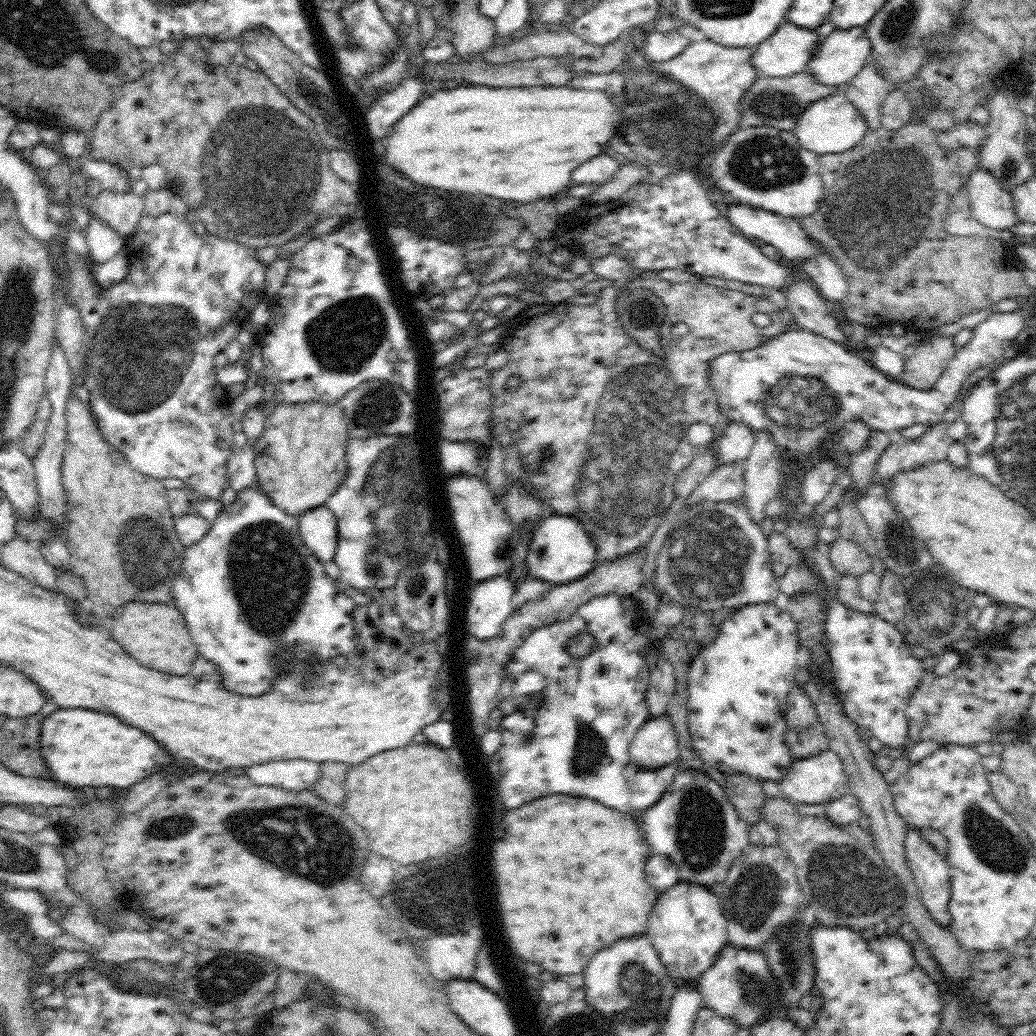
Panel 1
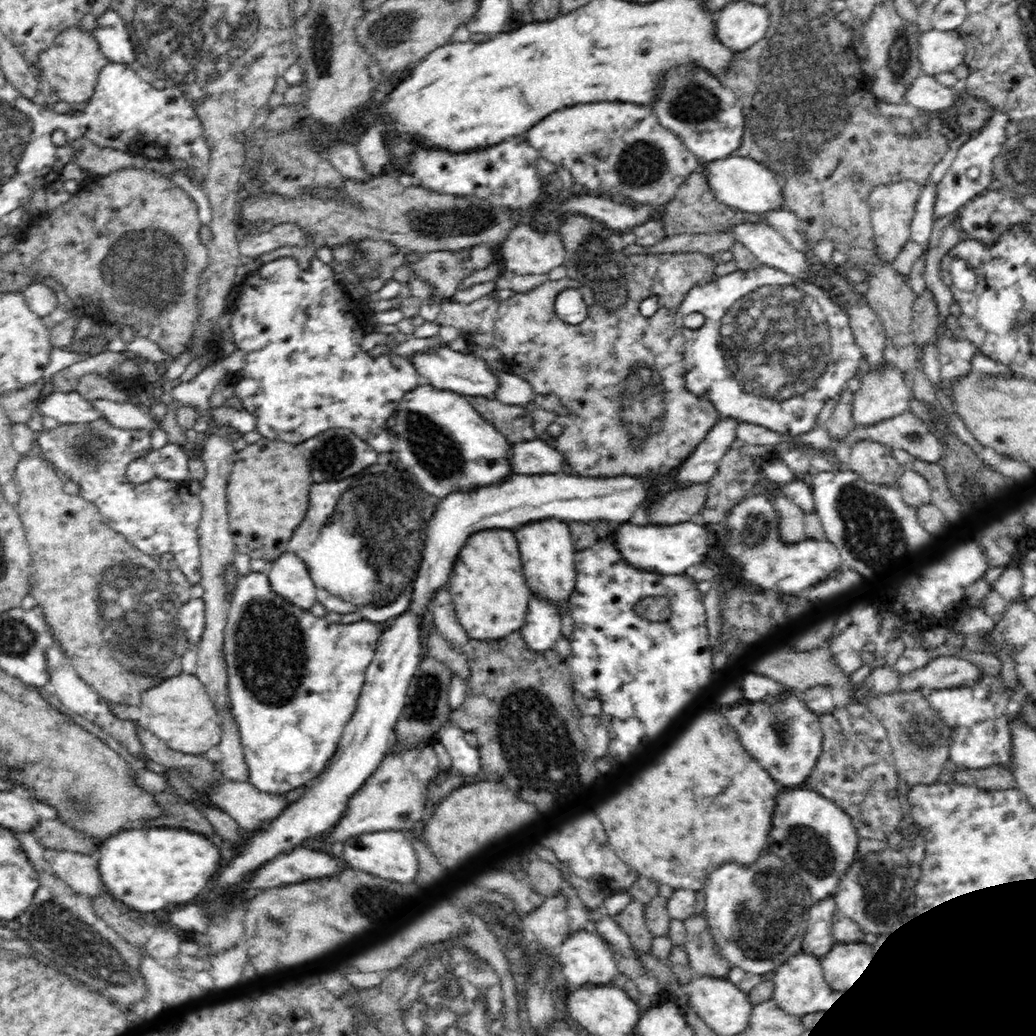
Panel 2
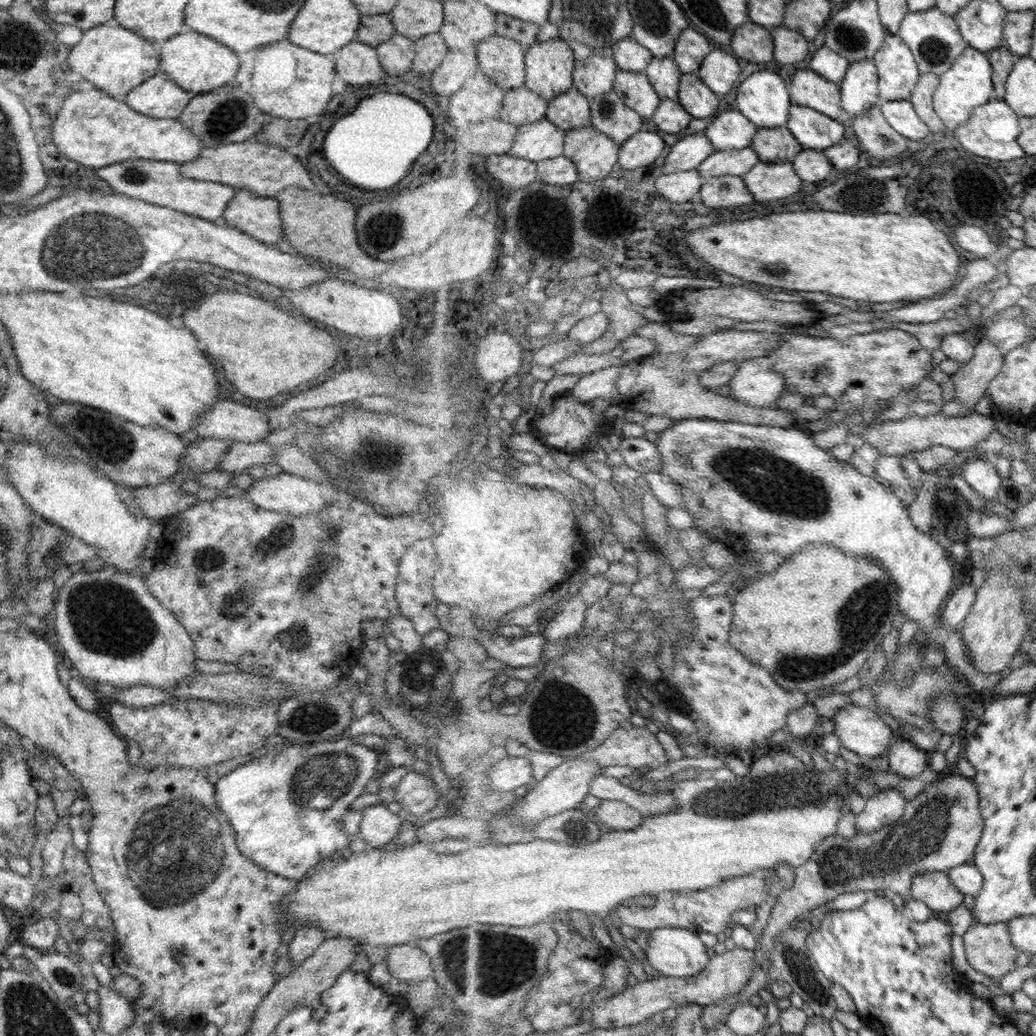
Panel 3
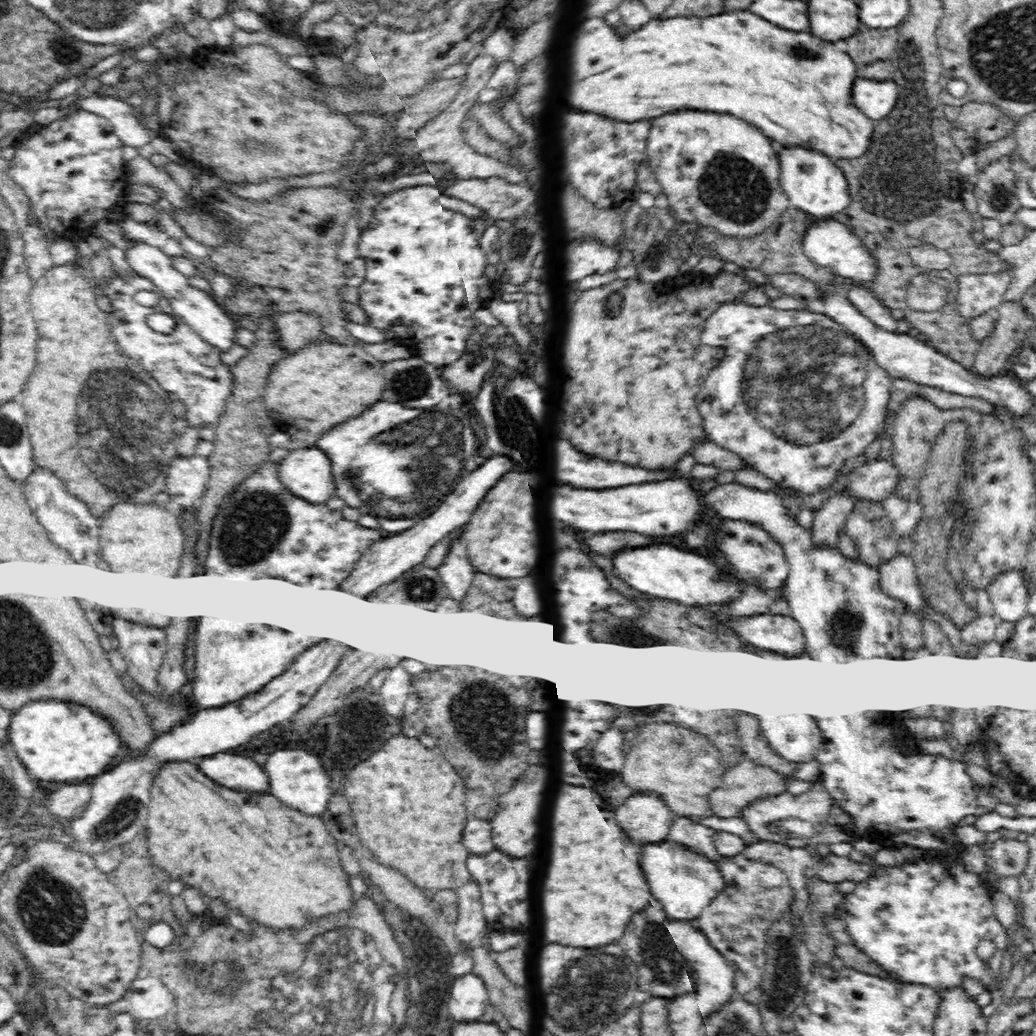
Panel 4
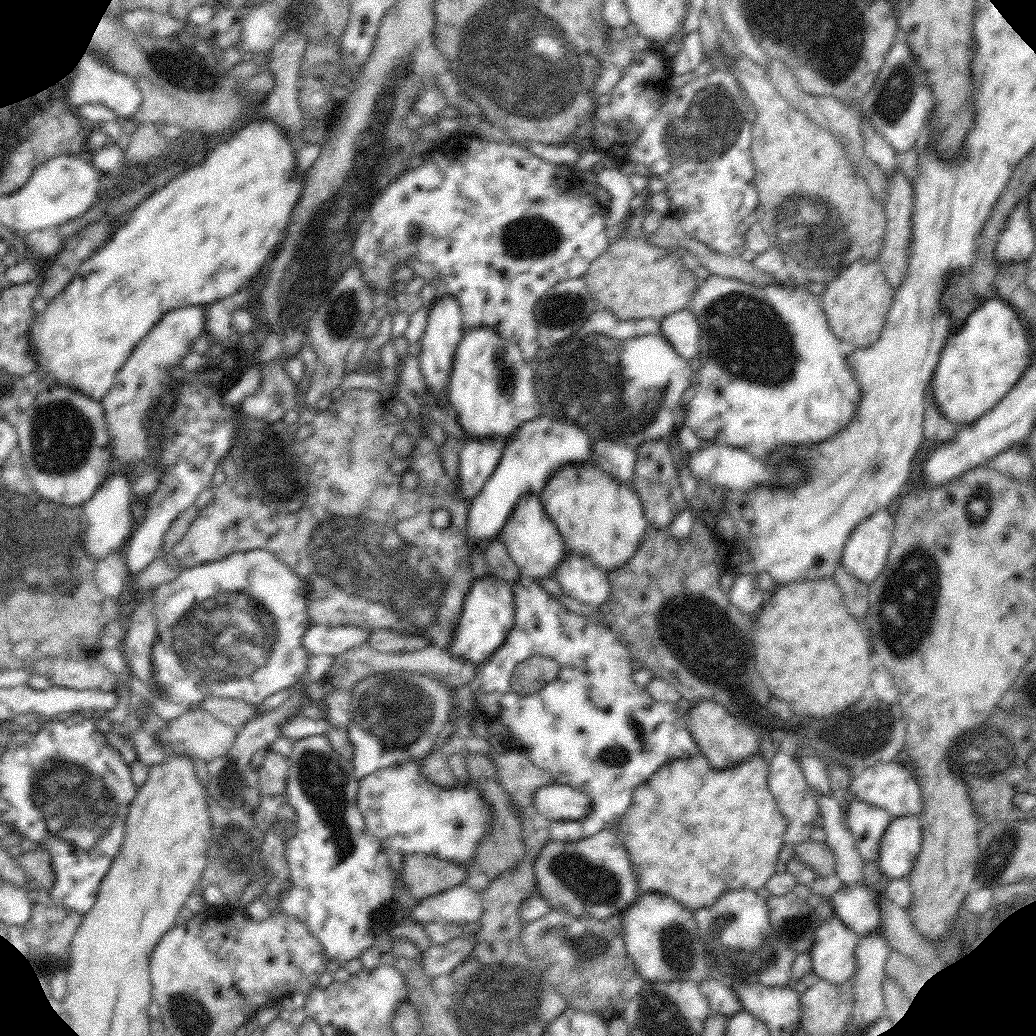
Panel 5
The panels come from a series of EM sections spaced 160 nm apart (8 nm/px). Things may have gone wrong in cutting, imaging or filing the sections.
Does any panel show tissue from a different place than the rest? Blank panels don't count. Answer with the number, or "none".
3

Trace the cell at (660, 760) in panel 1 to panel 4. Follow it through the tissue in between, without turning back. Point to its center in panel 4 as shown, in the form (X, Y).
(644, 820)

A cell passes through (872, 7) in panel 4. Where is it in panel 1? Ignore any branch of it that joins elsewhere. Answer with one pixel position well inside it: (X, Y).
(842, 53)

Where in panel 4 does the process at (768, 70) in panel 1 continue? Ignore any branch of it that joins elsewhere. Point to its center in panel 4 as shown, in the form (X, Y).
(831, 14)

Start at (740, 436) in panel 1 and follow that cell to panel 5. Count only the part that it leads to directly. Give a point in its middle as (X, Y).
(320, 638)

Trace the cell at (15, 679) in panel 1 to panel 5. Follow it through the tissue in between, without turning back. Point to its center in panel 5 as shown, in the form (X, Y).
(1018, 239)

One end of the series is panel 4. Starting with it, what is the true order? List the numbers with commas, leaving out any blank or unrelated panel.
4, 2, 5, 1

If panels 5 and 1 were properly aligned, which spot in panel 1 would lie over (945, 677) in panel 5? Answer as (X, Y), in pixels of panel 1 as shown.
(310, 899)

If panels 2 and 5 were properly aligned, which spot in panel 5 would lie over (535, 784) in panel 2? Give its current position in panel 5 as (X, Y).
(731, 661)

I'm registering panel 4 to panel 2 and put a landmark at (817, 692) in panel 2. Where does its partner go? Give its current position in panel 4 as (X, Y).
(738, 845)

